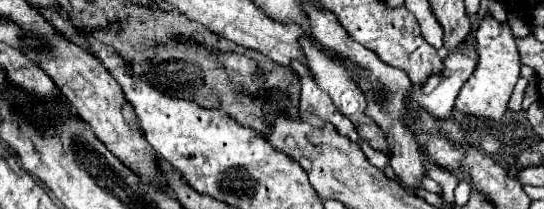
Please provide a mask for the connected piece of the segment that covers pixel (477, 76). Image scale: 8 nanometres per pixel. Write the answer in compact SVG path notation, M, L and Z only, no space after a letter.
M483 16L477 28L477 48L479 48L479 64L471 78L463 84L457 100L455 110L463 116L485 118L485 120L501 120L507 110L507 100L519 80L519 52L513 38L513 32L507 22L499 22L493 16Z

